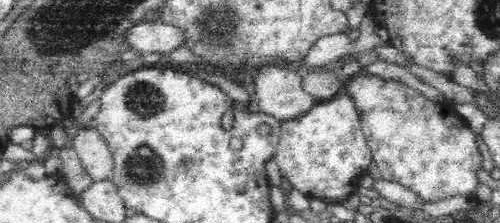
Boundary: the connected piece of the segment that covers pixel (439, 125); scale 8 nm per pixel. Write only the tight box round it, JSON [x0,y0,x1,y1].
[343,72,482,203]

